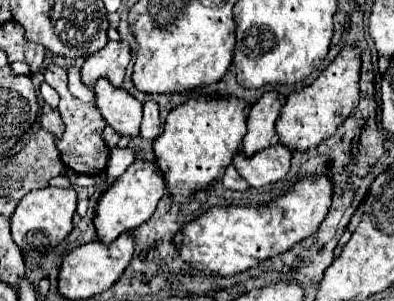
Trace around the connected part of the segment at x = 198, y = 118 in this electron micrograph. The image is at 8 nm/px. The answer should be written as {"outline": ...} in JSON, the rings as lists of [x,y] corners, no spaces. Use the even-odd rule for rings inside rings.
{"outline":[[[237,97],[189,99],[185,105],[169,113],[163,133],[153,143],[153,153],[175,203],[189,203],[197,191],[203,191],[223,179],[223,171],[233,163],[235,153],[239,153],[241,139],[245,137],[245,119],[247,103]]]}

